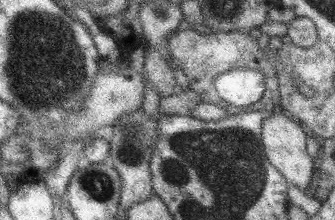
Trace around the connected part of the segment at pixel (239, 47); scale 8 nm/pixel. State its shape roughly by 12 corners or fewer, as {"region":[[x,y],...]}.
{"region":[[247,32],[170,34],[166,62],[180,67],[203,102],[222,104],[214,76],[264,75],[247,110],[279,104],[271,63]]}

